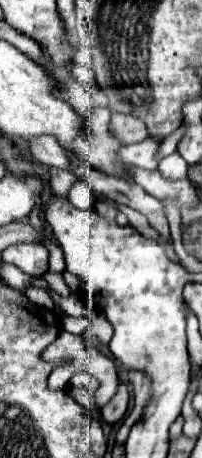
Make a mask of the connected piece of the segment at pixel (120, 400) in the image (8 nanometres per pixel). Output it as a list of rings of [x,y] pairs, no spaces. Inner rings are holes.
[[[120,380],[114,398],[100,410],[100,412],[102,412],[102,418],[104,418],[108,424],[118,424],[118,422],[124,418],[126,410],[128,410],[128,402],[130,402],[128,384]]]

